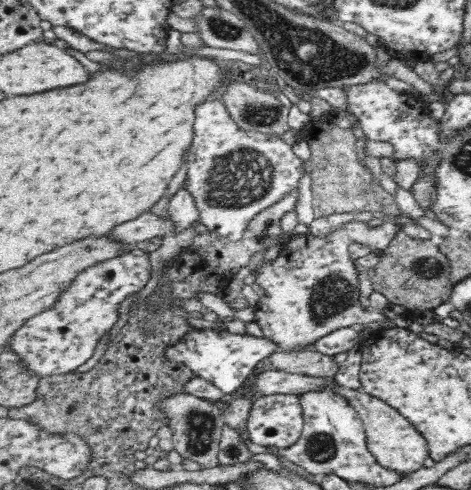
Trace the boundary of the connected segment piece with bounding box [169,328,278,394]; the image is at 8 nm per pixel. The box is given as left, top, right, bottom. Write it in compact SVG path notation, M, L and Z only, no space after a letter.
M224 328L221 331L202 329L190 333L189 340L182 342L169 351L170 357L184 359L185 363L193 367L200 377L217 386L224 394L234 394L242 384L248 380L252 370L258 366L263 358L278 352L275 346L264 337L252 335L239 335L229 333Z

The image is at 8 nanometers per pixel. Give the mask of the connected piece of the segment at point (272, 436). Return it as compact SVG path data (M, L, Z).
M270 394L257 396L247 420L247 428L243 434L253 443L262 446L268 444L272 448L288 447L298 442L302 436L304 419L301 395Z

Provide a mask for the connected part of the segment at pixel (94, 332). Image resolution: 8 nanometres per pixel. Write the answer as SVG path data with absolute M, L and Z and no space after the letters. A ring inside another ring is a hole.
M133 250L125 257L83 274L77 284L61 298L60 304L34 317L14 338L13 348L42 376L64 374L92 358L101 336L117 321L117 308L129 294L140 291L151 278L148 252Z

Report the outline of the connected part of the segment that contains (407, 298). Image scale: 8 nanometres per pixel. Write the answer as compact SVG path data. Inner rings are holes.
M403 231L394 238L391 246L379 252L379 262L367 272L373 290L384 294L390 306L402 308L402 314L411 318L449 301L453 293L450 261L439 249L439 241L412 239Z

